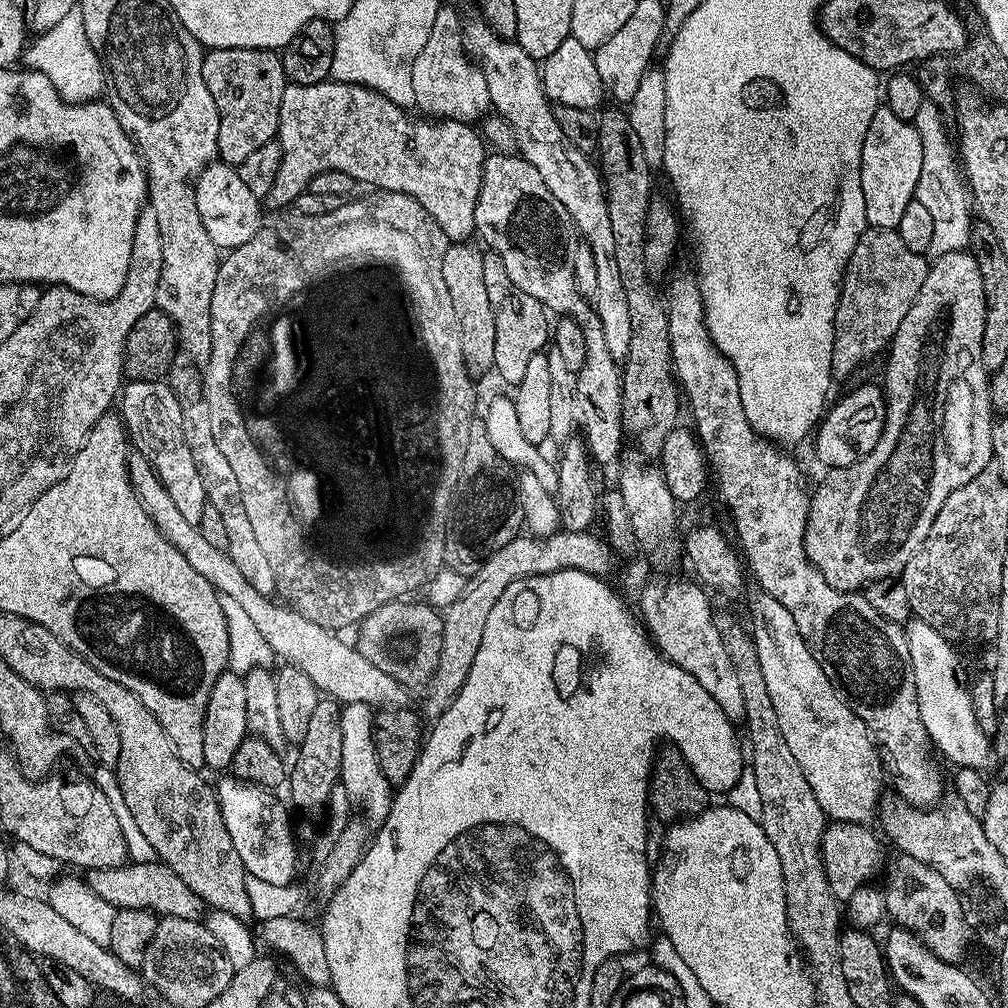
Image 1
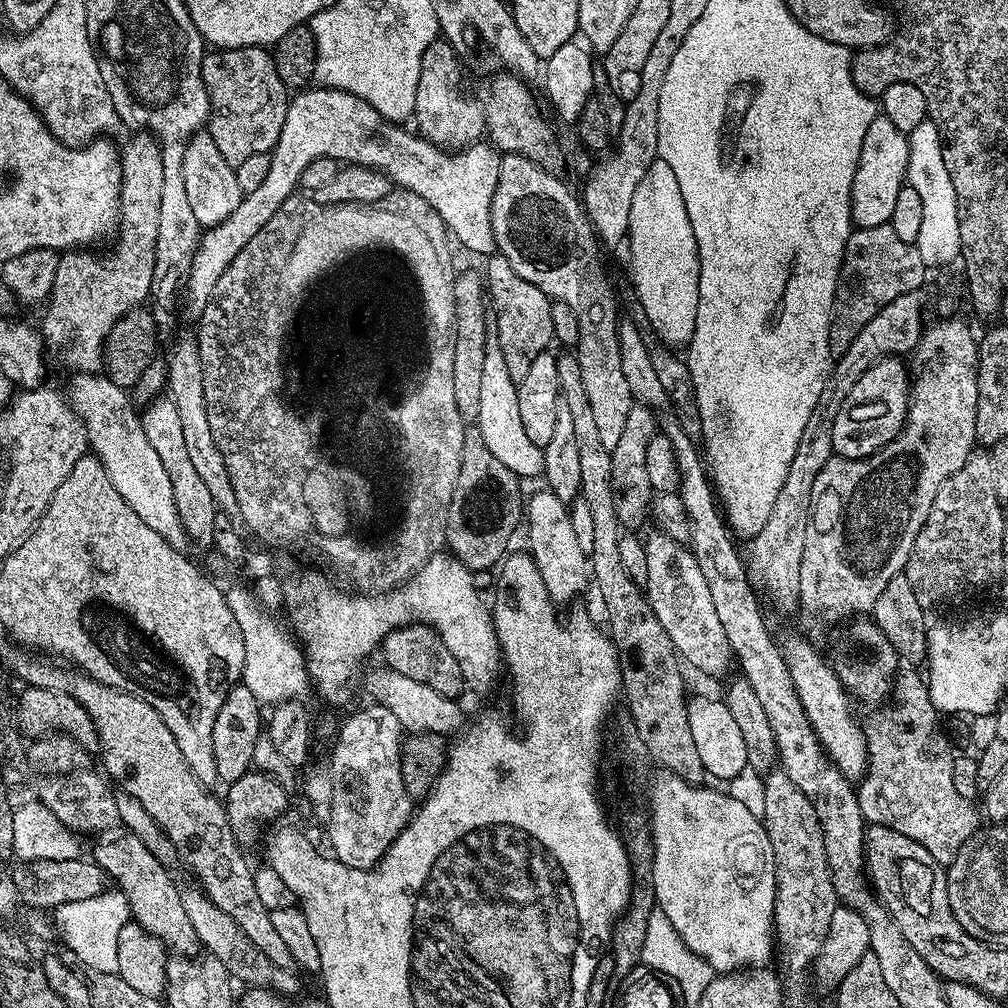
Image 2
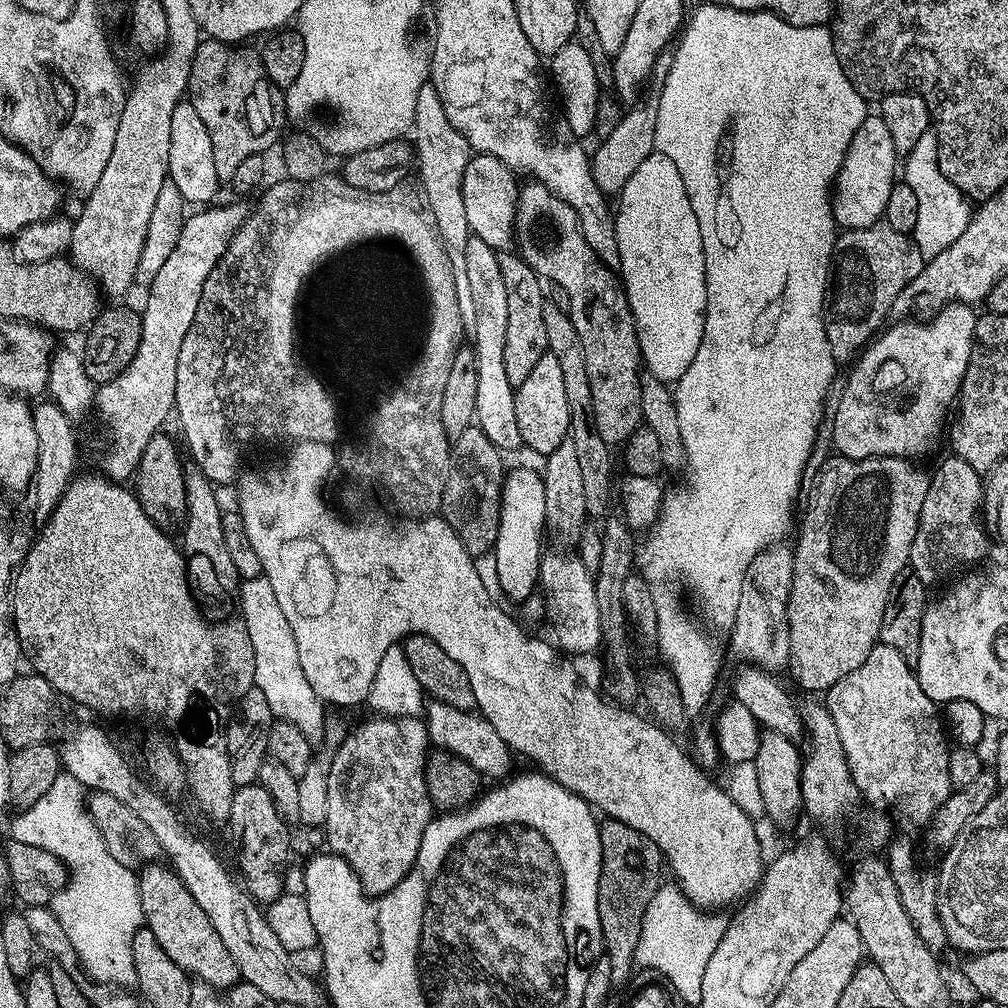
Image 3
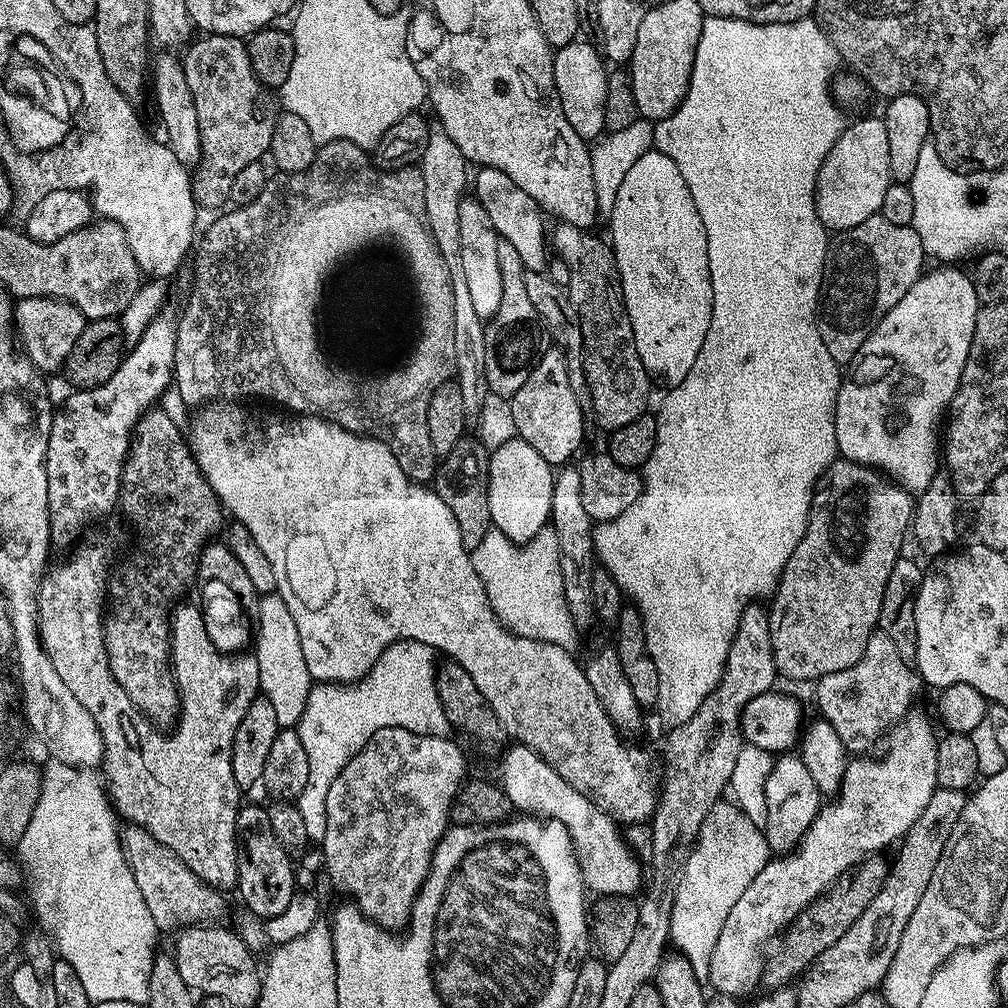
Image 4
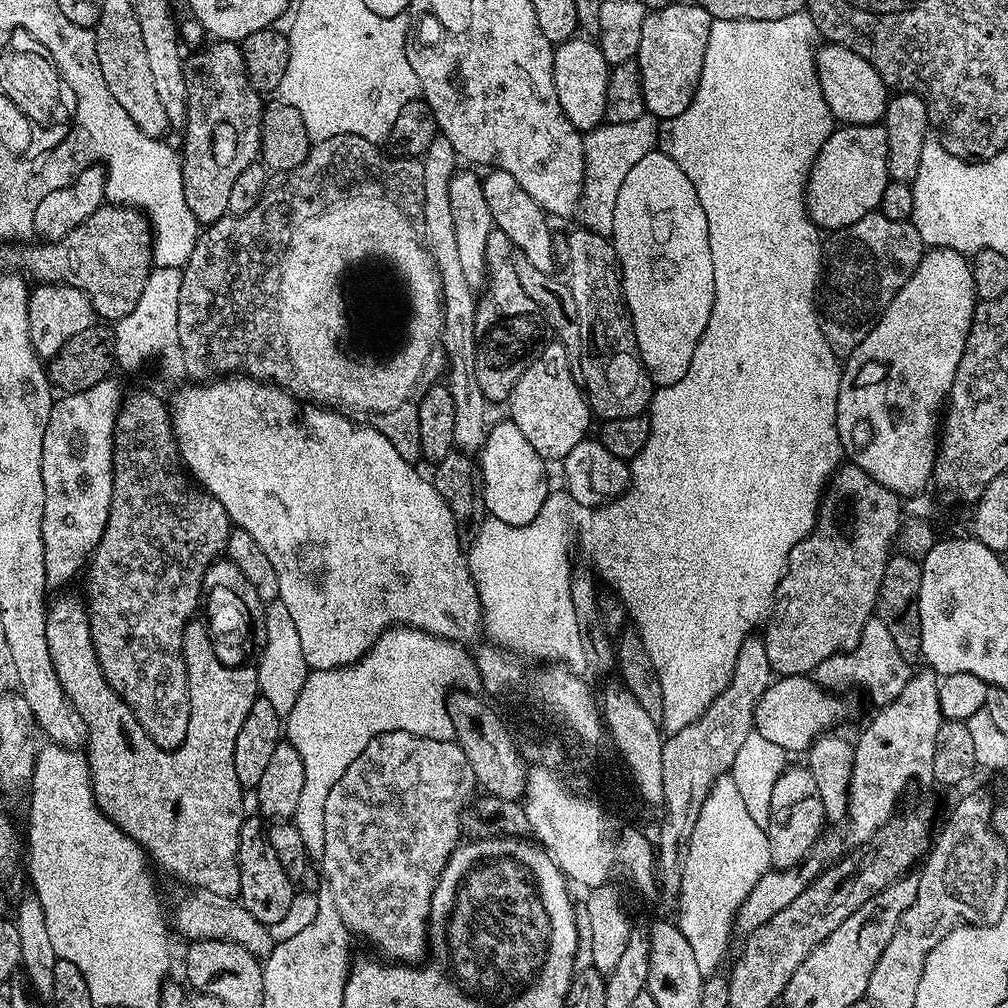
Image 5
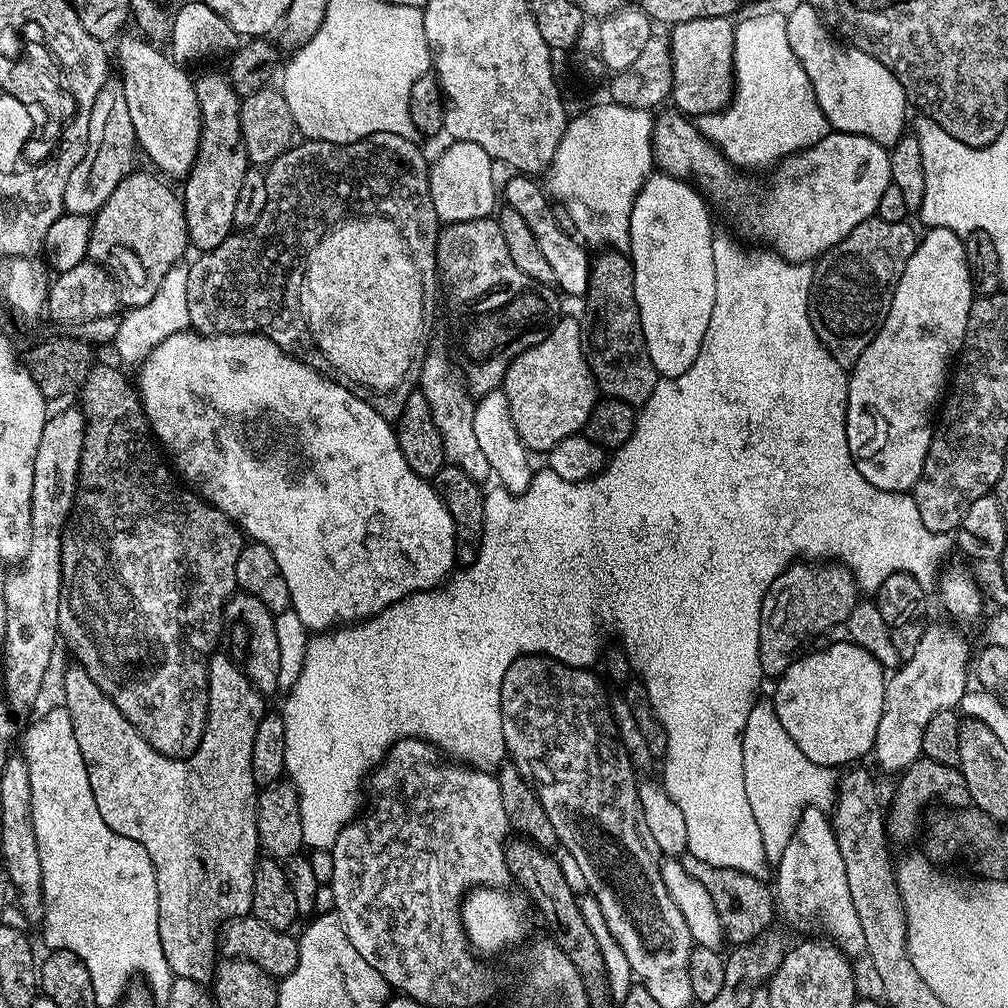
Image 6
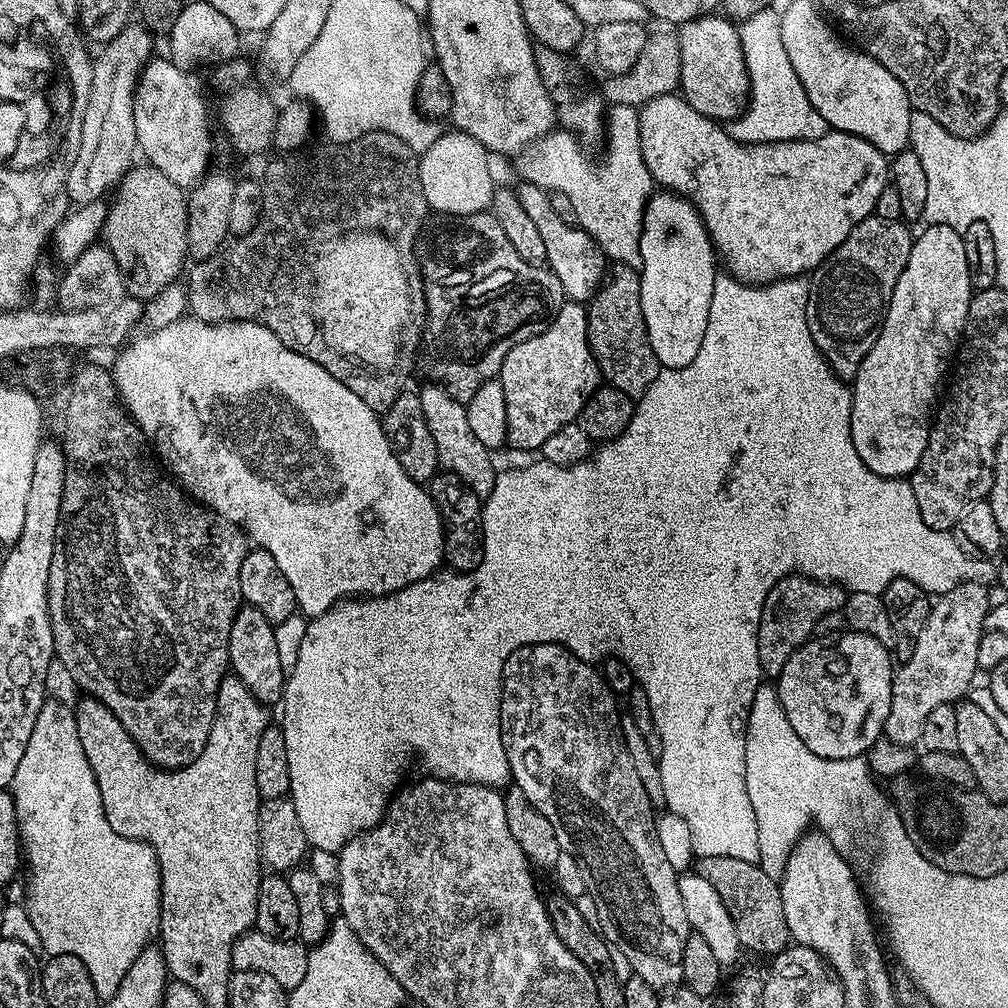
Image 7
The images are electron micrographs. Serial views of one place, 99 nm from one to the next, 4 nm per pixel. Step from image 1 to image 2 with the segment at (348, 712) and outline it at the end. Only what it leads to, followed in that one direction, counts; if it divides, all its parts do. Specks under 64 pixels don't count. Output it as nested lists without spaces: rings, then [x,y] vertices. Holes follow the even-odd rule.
[[[377,702],[370,704],[369,708],[360,708],[353,716],[345,718],[340,733],[339,728],[335,733],[336,745],[332,748],[332,760],[330,759],[334,802],[326,828],[328,840],[332,843],[331,855],[346,866],[355,868],[373,868],[412,819],[414,811],[414,800],[402,782],[400,765],[400,746],[404,743],[406,731],[386,706]]]

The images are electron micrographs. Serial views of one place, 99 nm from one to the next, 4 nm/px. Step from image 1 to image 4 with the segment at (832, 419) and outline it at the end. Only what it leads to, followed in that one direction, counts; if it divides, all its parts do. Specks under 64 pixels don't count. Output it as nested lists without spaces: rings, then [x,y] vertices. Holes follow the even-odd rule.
[[[956,266],[948,267],[952,268],[940,268],[937,272],[925,271],[918,278],[918,282],[914,282],[914,286],[910,286],[910,290],[906,290],[906,294],[902,294],[898,306],[891,308],[880,319],[876,329],[866,338],[866,342],[862,342],[860,351],[852,359],[851,364],[847,365],[846,375],[841,379],[838,398],[836,399],[836,446],[839,455],[845,460],[853,460],[856,464],[867,464],[868,467],[875,468],[889,477],[895,478],[901,487],[908,489],[913,494],[921,494],[927,490],[930,482],[934,481],[936,473],[941,471],[942,425],[949,415],[952,399],[960,385],[962,370],[966,366],[966,358],[970,354],[970,342],[974,338],[976,315],[980,313],[982,307],[978,294],[972,285],[971,275],[966,272],[965,274],[959,272]]]

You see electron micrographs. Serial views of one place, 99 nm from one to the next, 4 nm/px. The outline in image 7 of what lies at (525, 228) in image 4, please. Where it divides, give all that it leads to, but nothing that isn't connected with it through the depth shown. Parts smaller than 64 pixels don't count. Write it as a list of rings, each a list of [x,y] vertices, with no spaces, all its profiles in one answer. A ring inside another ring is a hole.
[[[527,182],[521,183],[518,188],[522,210],[530,214],[534,226],[538,226],[538,234],[542,234],[542,243],[546,246],[544,255],[547,267],[550,269],[555,283],[564,287],[569,301],[588,302],[596,295],[606,276],[604,263],[606,257],[599,244],[589,232],[576,224],[568,224],[559,217],[551,206],[551,195],[545,189]]]

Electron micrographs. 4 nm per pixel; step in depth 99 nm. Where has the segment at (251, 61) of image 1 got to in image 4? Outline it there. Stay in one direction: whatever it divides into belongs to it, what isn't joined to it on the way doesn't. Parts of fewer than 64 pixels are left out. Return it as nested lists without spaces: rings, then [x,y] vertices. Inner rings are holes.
[[[204,34],[199,38],[187,45],[188,54],[182,58],[186,83],[197,107],[203,151],[200,173],[192,176],[192,196],[201,209],[223,209],[223,204],[232,199],[234,177],[244,167],[269,155],[278,104],[273,93],[256,77],[247,43],[241,37]]]

